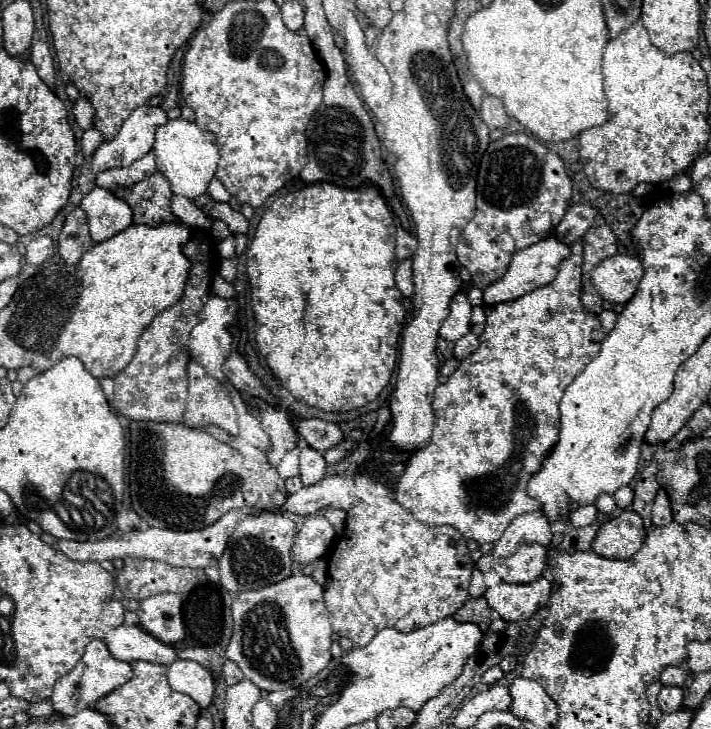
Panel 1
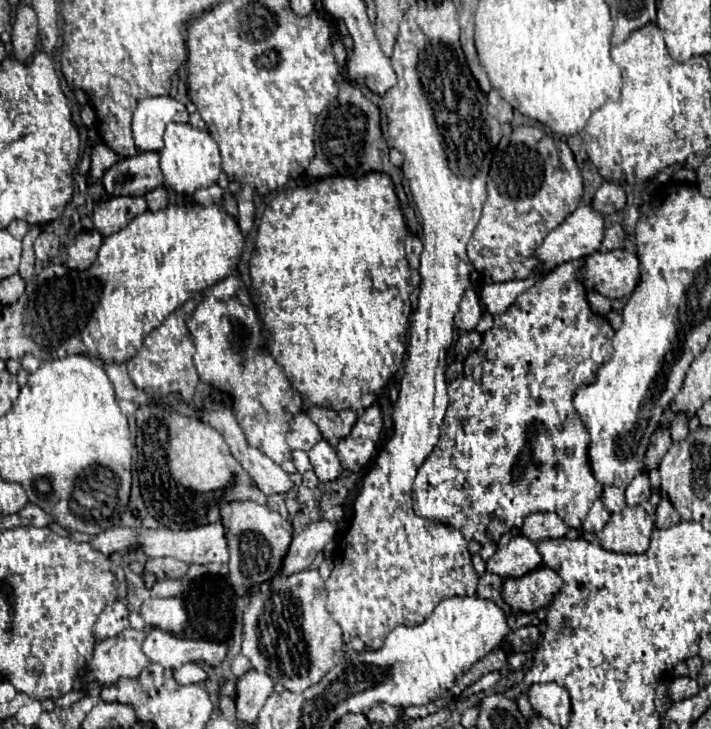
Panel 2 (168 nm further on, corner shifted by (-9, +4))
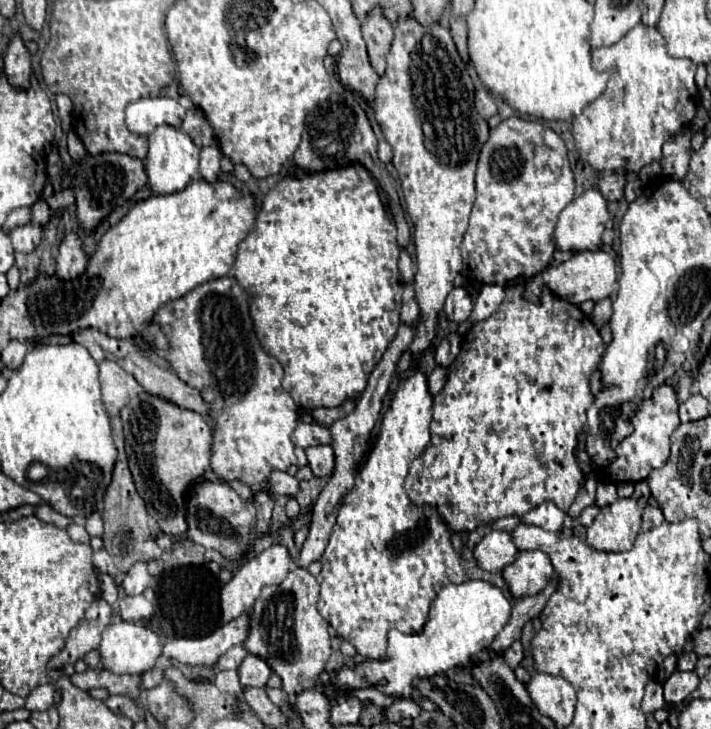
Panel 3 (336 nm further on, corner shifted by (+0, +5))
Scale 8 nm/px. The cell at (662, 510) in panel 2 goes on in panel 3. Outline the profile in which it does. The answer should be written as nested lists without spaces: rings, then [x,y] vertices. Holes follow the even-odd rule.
[[[647,506],[647,508],[643,510],[643,526],[641,526],[641,530],[649,530],[649,528],[653,528],[653,526],[659,526],[663,520],[665,520],[665,518],[663,518],[663,512],[661,512],[659,508]]]

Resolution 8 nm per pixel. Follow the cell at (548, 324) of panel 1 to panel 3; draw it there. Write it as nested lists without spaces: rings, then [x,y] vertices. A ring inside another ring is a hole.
[[[523,284],[507,288],[505,298],[503,298],[501,306],[497,308],[497,314],[495,316],[491,314],[487,320],[473,324],[473,328],[465,334],[465,338],[461,342],[461,356],[457,356],[457,360],[449,366],[447,382],[445,382],[443,390],[433,398],[431,442],[429,442],[427,450],[423,452],[423,456],[411,462],[409,476],[405,480],[405,490],[411,496],[411,500],[417,506],[427,504],[427,506],[435,508],[441,514],[441,518],[445,520],[445,524],[455,532],[463,532],[463,530],[471,532],[479,524],[491,524],[505,516],[523,516],[525,512],[529,512],[531,508],[537,508],[545,500],[553,500],[561,510],[567,512],[583,484],[583,472],[575,460],[575,444],[577,444],[577,438],[587,422],[585,410],[591,406],[591,400],[593,400],[591,390],[589,390],[589,376],[597,370],[597,364],[601,360],[605,346],[599,336],[599,330],[591,324],[589,316],[585,316],[579,310],[579,306],[557,298],[551,292],[543,292],[541,304],[531,304],[521,296],[521,292],[523,292]]]

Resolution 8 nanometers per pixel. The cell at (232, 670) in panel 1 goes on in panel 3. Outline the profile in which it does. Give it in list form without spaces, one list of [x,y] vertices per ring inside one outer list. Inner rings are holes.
[[[235,646],[235,648],[229,648],[215,664],[217,670],[235,670],[239,668],[239,664],[243,662],[243,658],[247,656],[247,650],[243,646]]]

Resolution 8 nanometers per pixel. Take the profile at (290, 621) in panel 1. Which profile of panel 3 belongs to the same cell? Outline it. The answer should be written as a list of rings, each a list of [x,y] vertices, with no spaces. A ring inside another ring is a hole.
[[[295,568],[277,586],[265,586],[251,610],[251,632],[245,648],[269,662],[283,680],[283,690],[295,696],[307,688],[315,688],[317,676],[323,672],[329,656],[329,624],[317,612],[319,582],[305,568]]]

